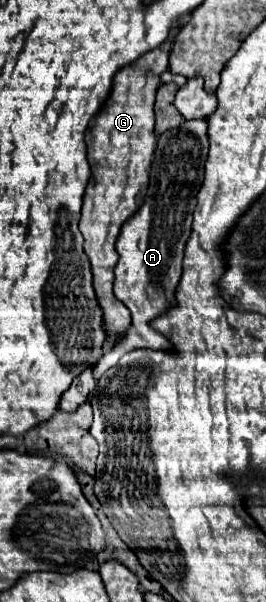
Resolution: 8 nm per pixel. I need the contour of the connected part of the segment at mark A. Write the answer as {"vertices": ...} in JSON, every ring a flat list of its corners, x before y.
{"vertices":[[183,121,179,127,165,131,157,139,145,201,139,211,123,223,117,237,119,263,115,267,115,297,125,303,125,307,131,311,133,321,125,337,117,341,113,349,105,353,96,364,93,375,97,379,131,349,169,347,167,339,153,327,149,327,149,321,175,303,173,291,181,279,183,249,191,233,191,215,197,203,197,191,203,181,207,151,207,121]]}

